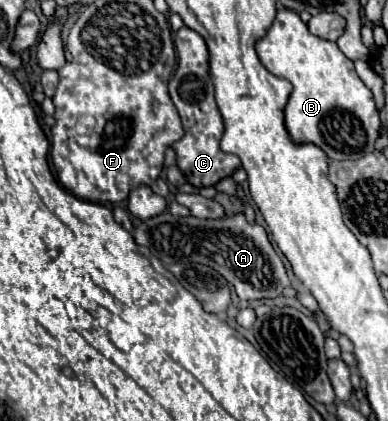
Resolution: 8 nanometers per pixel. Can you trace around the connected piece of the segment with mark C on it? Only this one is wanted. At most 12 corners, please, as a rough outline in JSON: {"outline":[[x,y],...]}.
{"outline":[[185,25],[169,93],[185,129],[177,167],[195,187],[241,167],[223,117],[203,37]]}

